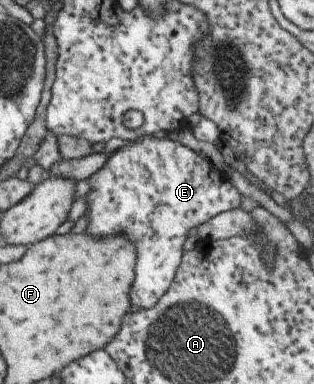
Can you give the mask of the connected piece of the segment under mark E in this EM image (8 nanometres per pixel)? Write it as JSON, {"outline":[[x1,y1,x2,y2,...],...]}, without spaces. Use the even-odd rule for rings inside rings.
{"outline":[[141,135,134,139,137,143,119,148,107,163,88,179,91,192,86,195,88,210,83,215,89,215,91,219,86,234,102,238,121,234,135,244,138,258,130,300,132,305,139,305,144,309,151,309,169,289,184,256,183,243,187,241,189,231,220,213,239,208,241,201,240,191,207,159,180,142,169,138,159,140,151,137]]}

